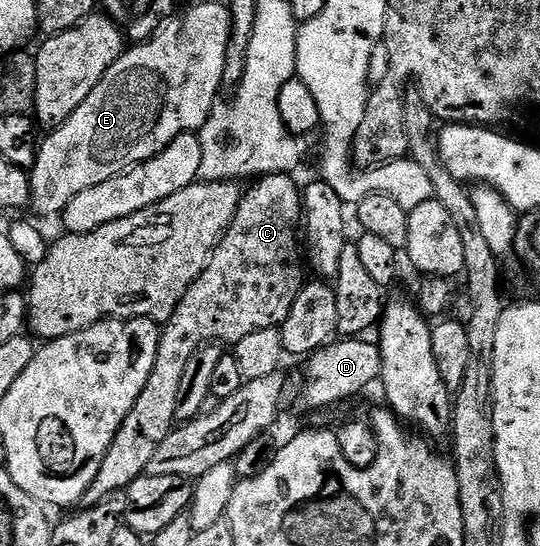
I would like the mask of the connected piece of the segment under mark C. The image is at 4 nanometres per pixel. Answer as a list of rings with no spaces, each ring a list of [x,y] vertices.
[[[292,174],[262,175],[252,184],[254,187],[251,188],[250,191],[246,190],[244,194],[242,194],[241,200],[239,201],[239,209],[235,213],[231,225],[225,231],[225,236],[222,237],[219,241],[219,245],[213,250],[213,256],[209,258],[209,263],[205,266],[205,272],[203,272],[191,285],[191,289],[187,289],[183,301],[179,301],[175,313],[160,328],[161,340],[159,341],[159,349],[157,350],[157,356],[155,357],[155,365],[151,369],[151,377],[147,377],[147,385],[143,385],[143,393],[139,393],[139,401],[135,401],[131,413],[127,413],[127,417],[123,421],[119,433],[115,433],[115,441],[111,445],[107,457],[103,457],[103,465],[99,465],[99,473],[95,473],[95,481],[91,481],[91,485],[87,489],[87,493],[83,500],[85,507],[99,505],[104,499],[111,497],[111,493],[119,493],[120,491],[125,492],[131,485],[131,481],[135,481],[140,475],[148,472],[149,466],[151,465],[151,457],[155,457],[159,445],[163,445],[163,441],[167,441],[167,437],[173,432],[173,428],[177,423],[177,418],[175,417],[175,404],[177,404],[179,398],[179,381],[183,381],[183,369],[187,369],[187,361],[191,361],[191,353],[195,353],[203,346],[216,343],[221,345],[226,345],[225,343],[235,345],[239,341],[243,341],[243,337],[247,337],[251,333],[259,333],[259,329],[271,329],[272,327],[280,328],[281,323],[287,317],[287,313],[291,313],[291,305],[295,305],[295,297],[299,297],[302,286],[307,279],[307,276],[305,276],[306,268],[303,266],[303,220],[301,218],[302,188],[299,186],[299,183],[297,187],[297,183],[293,178],[294,176]]]

